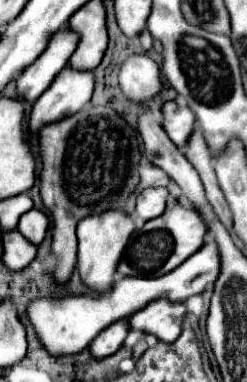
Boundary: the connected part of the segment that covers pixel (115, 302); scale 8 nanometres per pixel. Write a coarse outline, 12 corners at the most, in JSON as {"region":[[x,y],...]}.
{"region":[[207,241],[157,279],[101,295],[35,299],[29,319],[51,355],[79,353],[155,299],[185,301],[217,281]]}

